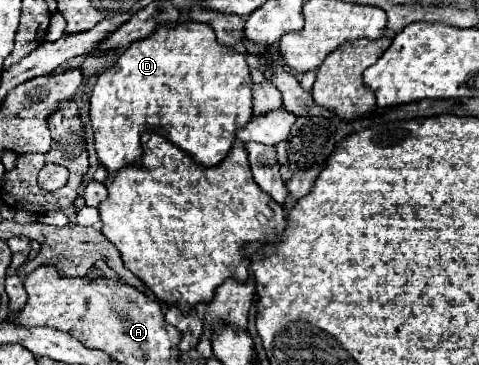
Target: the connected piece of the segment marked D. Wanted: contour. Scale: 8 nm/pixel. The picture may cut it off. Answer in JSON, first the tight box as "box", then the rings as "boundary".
{"box":[90,22,252,170],"boundary":[[[184,22],[176,28],[158,28],[148,38],[134,42],[118,62],[100,74],[90,96],[90,118],[94,128],[96,156],[108,170],[120,170],[142,158],[142,132],[152,130],[184,150],[202,168],[218,166],[236,140],[236,132],[252,118],[252,78],[246,58],[228,46],[216,42],[208,24]]]}

